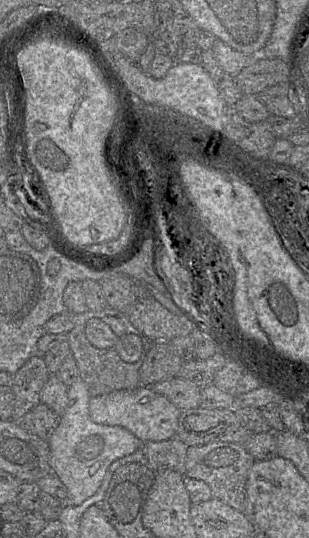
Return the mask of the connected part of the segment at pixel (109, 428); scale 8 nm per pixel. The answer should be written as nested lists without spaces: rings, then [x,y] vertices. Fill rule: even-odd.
[[[83,380],[68,387],[68,404],[61,420],[48,440],[52,472],[67,488],[65,504],[80,505],[99,489],[113,461],[141,448],[141,441],[129,430],[118,425],[94,422],[89,414],[91,395]]]

